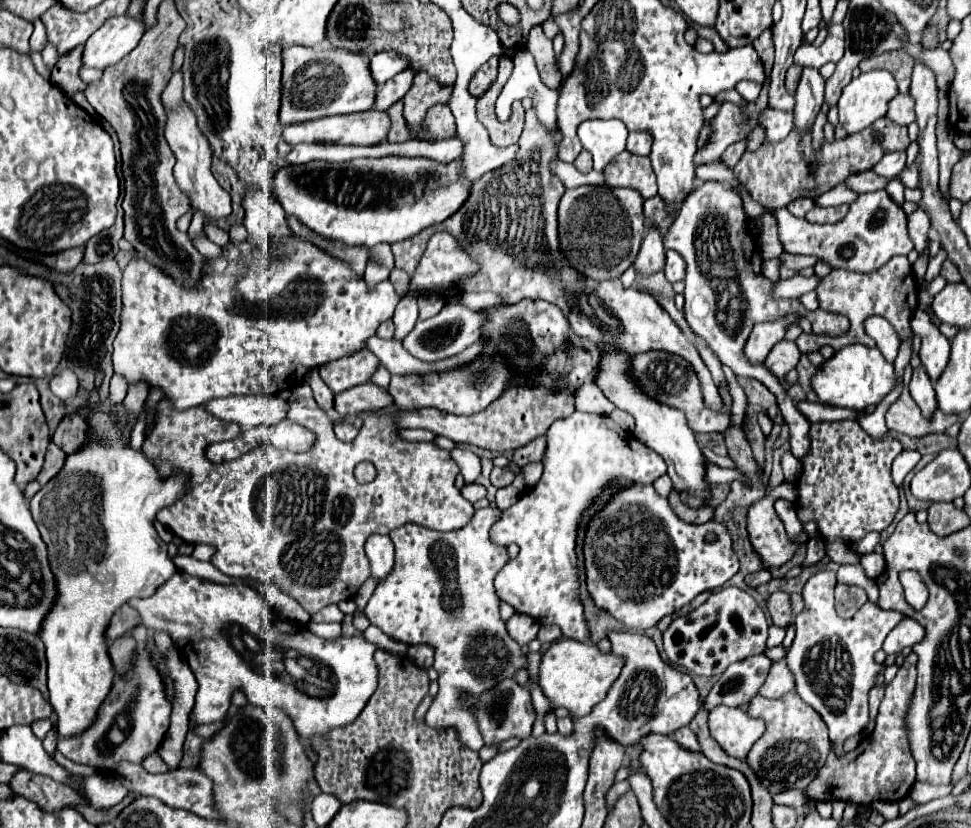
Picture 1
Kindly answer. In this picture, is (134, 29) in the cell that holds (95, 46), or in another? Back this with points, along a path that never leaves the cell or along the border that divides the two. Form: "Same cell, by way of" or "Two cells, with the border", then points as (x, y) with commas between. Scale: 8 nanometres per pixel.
Same cell, by way of (114, 42)

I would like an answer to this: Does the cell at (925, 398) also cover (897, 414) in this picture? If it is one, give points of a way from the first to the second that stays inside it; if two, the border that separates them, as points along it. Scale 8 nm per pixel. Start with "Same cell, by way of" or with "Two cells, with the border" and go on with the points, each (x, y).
Two cells, with the border (907, 386), (913, 400), (917, 403), (922, 415), (926, 419), (931, 419), (938, 409)

